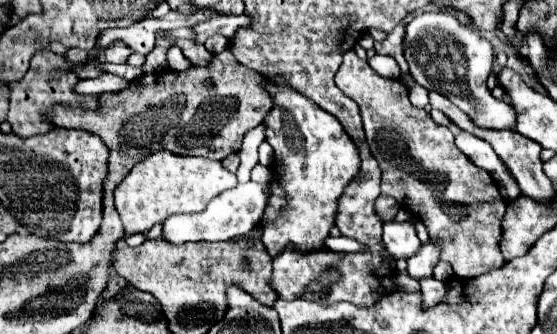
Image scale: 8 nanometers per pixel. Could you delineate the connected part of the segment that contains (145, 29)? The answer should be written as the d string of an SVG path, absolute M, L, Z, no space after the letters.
M152 16L140 20L138 24L132 24L128 28L112 28L112 32L104 32L104 36L100 36L94 52L100 52L100 48L108 48L108 44L112 44L112 40L124 40L132 48L132 52L146 56L154 48L158 30L162 30L162 22L160 22L160 18L152 18Z

